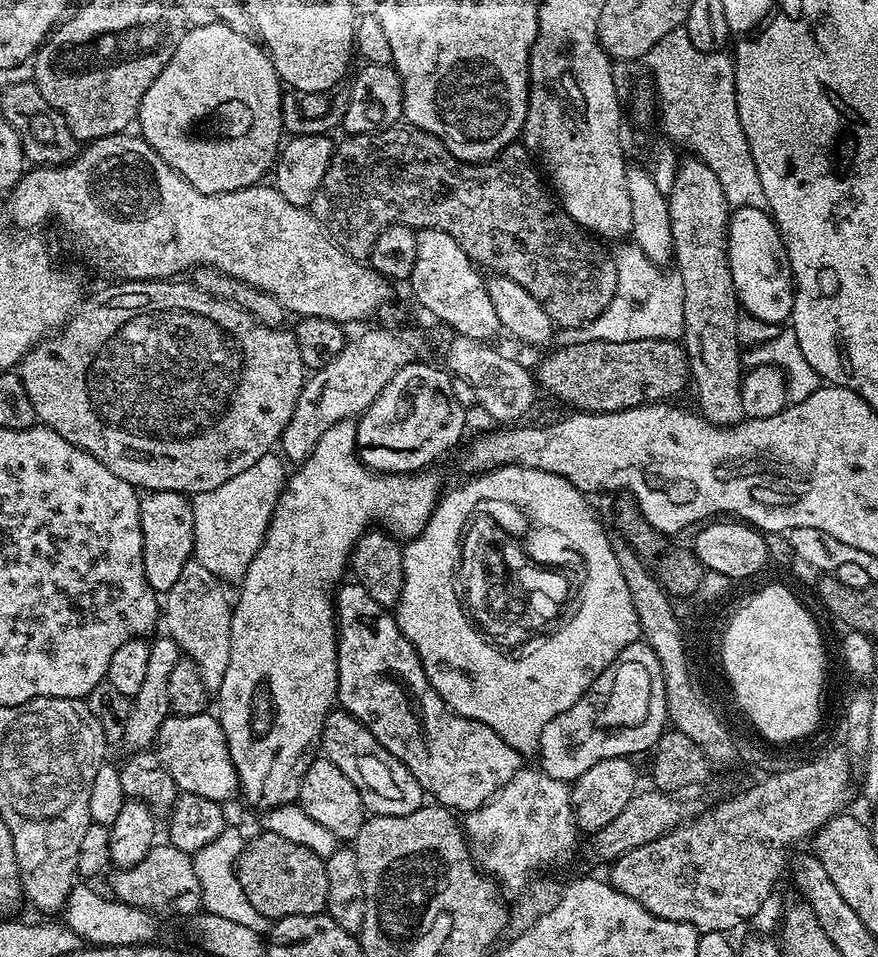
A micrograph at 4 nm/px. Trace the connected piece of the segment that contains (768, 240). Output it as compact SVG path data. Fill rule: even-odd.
M738 208L731 213L728 221L728 260L732 263L732 277L736 287L739 307L747 315L758 318L767 324L783 325L792 314L794 277L788 261L788 251L776 228L776 221L763 208Z

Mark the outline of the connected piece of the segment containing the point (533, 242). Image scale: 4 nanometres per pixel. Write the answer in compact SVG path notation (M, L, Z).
M401 122L393 127L384 128L371 136L348 136L344 138L341 144L339 141L335 145L332 161L326 170L326 178L322 178L322 186L314 194L310 211L315 216L316 221L319 222L320 227L335 239L336 245L349 258L361 262L367 261L371 257L372 247L380 232L392 224L404 224L415 230L421 228L437 228L438 230L442 230L446 234L450 234L450 238L454 238L454 242L458 242L458 246L462 246L462 250L466 250L466 254L472 259L473 264L484 270L489 268L487 270L489 273L510 278L518 286L522 286L522 290L529 292L540 303L542 310L546 310L546 314L552 319L552 323L557 329L582 328L585 324L591 324L594 318L598 318L598 314L602 314L602 310L606 310L606 306L610 306L610 302L614 298L614 290L618 286L616 262L613 253L611 251L608 253L603 248L605 245L597 237L589 234L569 218L568 213L557 203L553 193L546 187L538 168L538 173L536 173L535 167L537 168L537 165L523 143L517 142L506 146L493 160L485 160L479 164L470 164L467 160L459 160L454 154L450 154L450 150L437 136L431 136L429 132L421 128L415 128L413 124Z

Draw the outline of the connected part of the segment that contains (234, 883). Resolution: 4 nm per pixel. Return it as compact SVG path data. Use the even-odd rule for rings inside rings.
M226 826L214 842L210 842L209 846L204 846L202 850L193 855L195 873L198 874L199 886L203 896L201 905L207 913L223 916L264 934L270 929L272 922L258 913L258 910L255 910L254 906L251 905L246 894L242 891L241 883L238 882L236 874L237 860L245 843L246 838L238 829Z

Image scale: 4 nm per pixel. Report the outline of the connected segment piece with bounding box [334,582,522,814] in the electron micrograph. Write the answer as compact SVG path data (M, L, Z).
M344 582L339 585L334 596L336 609L336 626L338 635L338 690L336 698L339 707L349 712L424 788L435 803L460 814L467 814L481 808L506 782L513 780L522 770L522 757L490 726L482 722L474 722L465 716L459 716L446 706L446 702L430 686L426 678L426 670L422 670L422 662L402 630L398 626L395 615L382 607L362 585L355 582Z

